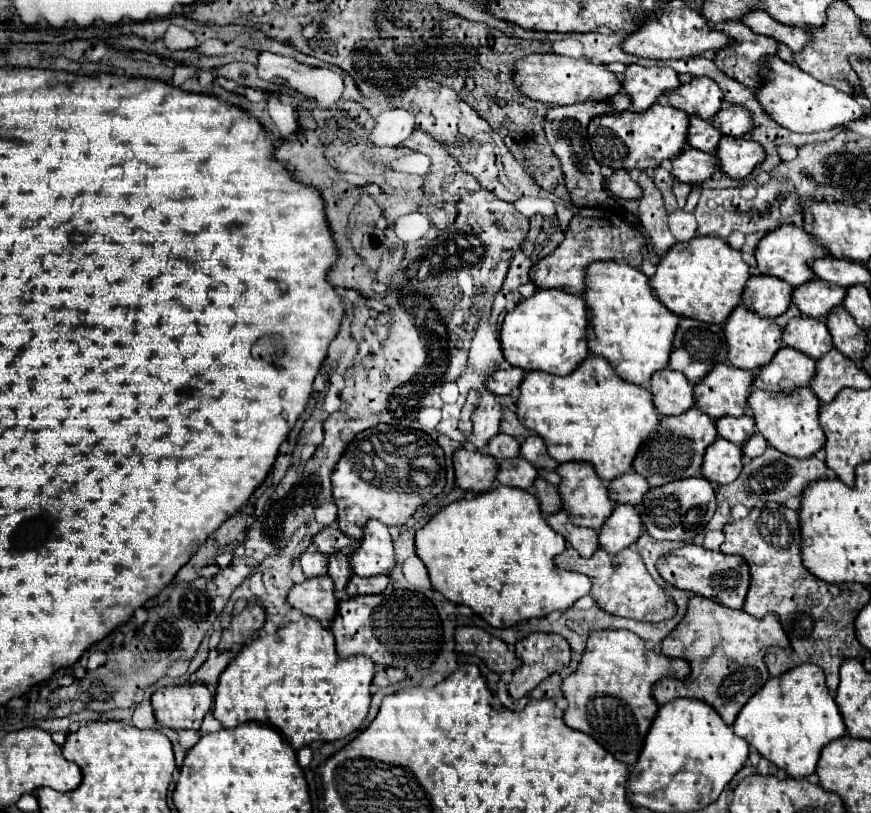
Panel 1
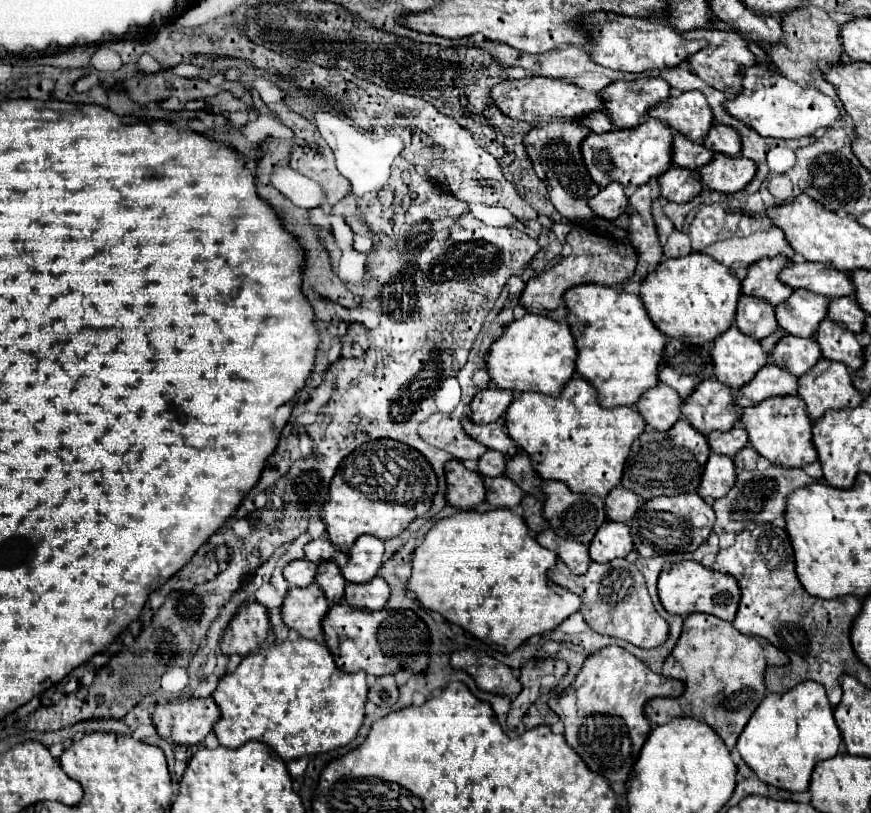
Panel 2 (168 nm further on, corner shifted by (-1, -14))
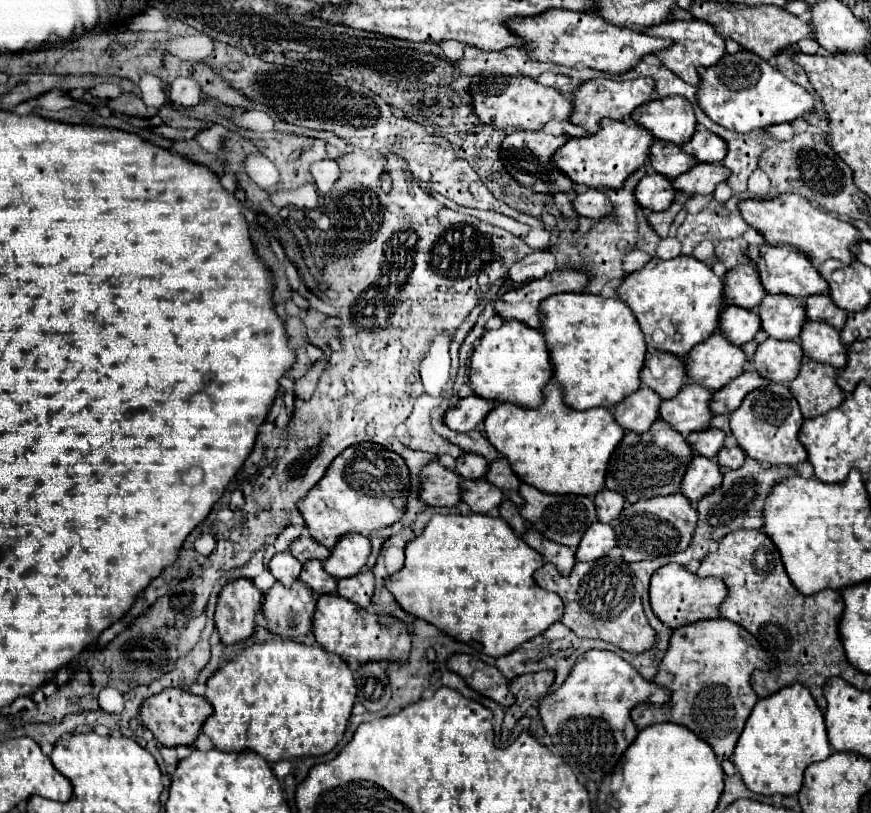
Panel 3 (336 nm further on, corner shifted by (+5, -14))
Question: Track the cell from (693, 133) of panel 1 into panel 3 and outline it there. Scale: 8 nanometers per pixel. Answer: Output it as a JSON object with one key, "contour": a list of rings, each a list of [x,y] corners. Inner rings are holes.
{"contour":[[[654,140],[654,144],[650,146],[650,166],[652,166],[652,170],[662,174],[662,176],[668,176],[670,180],[688,172],[688,168],[692,168],[694,164],[696,164],[696,158],[682,152],[680,146],[676,146],[676,144]]]}

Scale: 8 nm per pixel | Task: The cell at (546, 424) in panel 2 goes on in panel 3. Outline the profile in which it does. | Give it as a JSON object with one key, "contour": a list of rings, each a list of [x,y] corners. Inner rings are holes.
{"contour":[[[550,380],[546,388],[542,390],[544,402],[534,408],[520,408],[514,404],[498,404],[492,408],[492,412],[484,418],[484,432],[488,442],[508,460],[512,472],[524,482],[532,484],[534,488],[540,488],[540,492],[548,494],[584,494],[594,496],[604,488],[604,474],[608,466],[608,458],[612,450],[618,446],[618,442],[624,436],[624,430],[616,424],[614,416],[606,408],[592,408],[592,410],[572,410],[564,404],[564,396],[560,386]]]}

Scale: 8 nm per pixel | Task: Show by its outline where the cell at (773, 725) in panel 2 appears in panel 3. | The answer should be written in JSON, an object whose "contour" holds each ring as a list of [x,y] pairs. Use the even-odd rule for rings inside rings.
{"contour":[[[792,684],[756,702],[734,748],[732,762],[748,790],[762,796],[792,796],[802,786],[802,774],[806,766],[826,760],[830,754],[832,748],[828,744],[820,708],[806,686]]]}

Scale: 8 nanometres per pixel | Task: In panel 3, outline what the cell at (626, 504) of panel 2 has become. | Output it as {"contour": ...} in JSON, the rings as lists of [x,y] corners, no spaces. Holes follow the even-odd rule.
{"contour":[[[602,490],[596,494],[596,514],[598,514],[598,520],[600,522],[612,522],[620,516],[622,508],[624,508],[624,496],[620,496],[618,492],[612,492],[612,490]]]}

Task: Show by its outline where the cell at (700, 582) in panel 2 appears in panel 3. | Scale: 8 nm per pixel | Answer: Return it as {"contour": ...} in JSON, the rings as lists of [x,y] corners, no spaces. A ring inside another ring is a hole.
{"contour":[[[666,564],[652,574],[650,580],[650,606],[654,614],[668,624],[668,628],[678,628],[684,624],[700,622],[700,620],[716,620],[720,618],[718,606],[726,598],[726,584],[718,578],[698,578],[692,572],[686,572],[680,564]]]}

